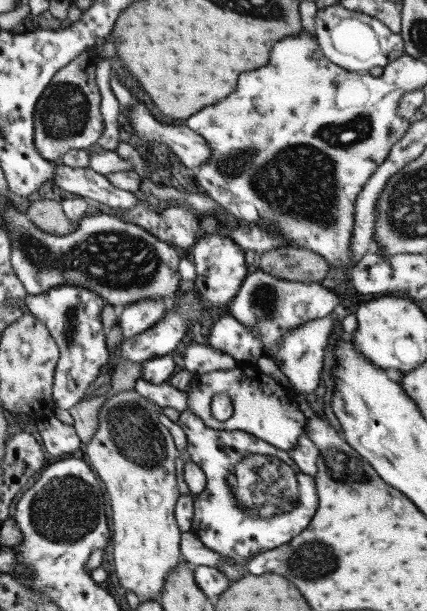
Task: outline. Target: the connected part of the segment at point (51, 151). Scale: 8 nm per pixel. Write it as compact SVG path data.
M87 48L71 59L65 67L58 69L51 77L50 82L35 102L33 114L33 143L39 157L47 159L47 162L56 164L60 157L69 150L80 150L90 145L100 143L100 135L103 131L103 118L99 111L100 93L95 84L96 55L92 48Z

